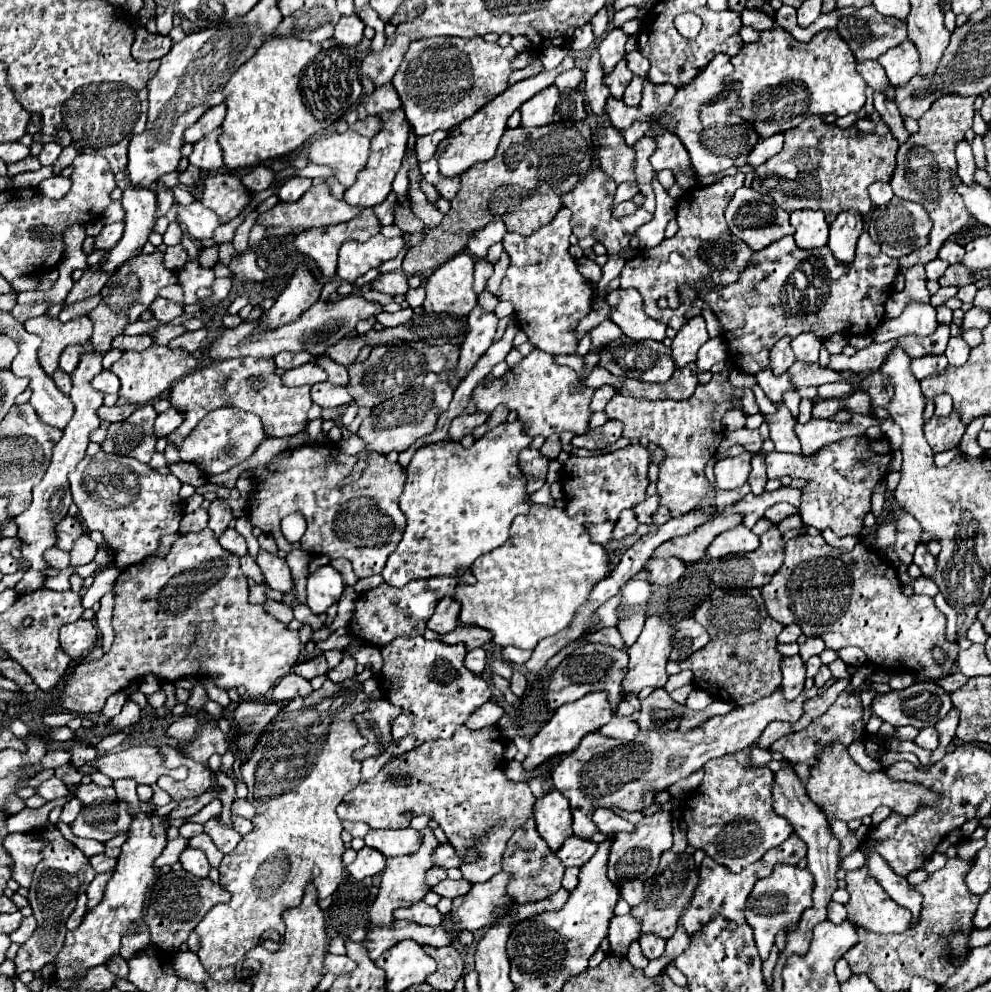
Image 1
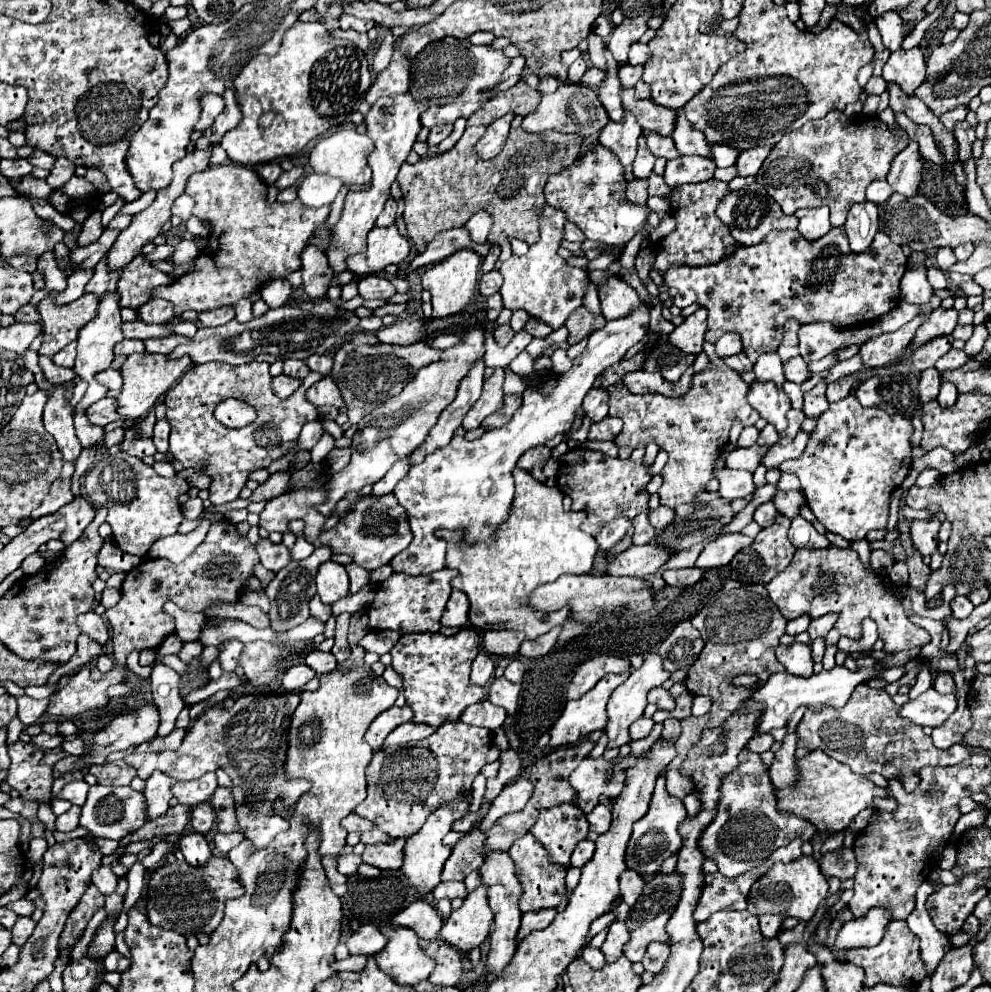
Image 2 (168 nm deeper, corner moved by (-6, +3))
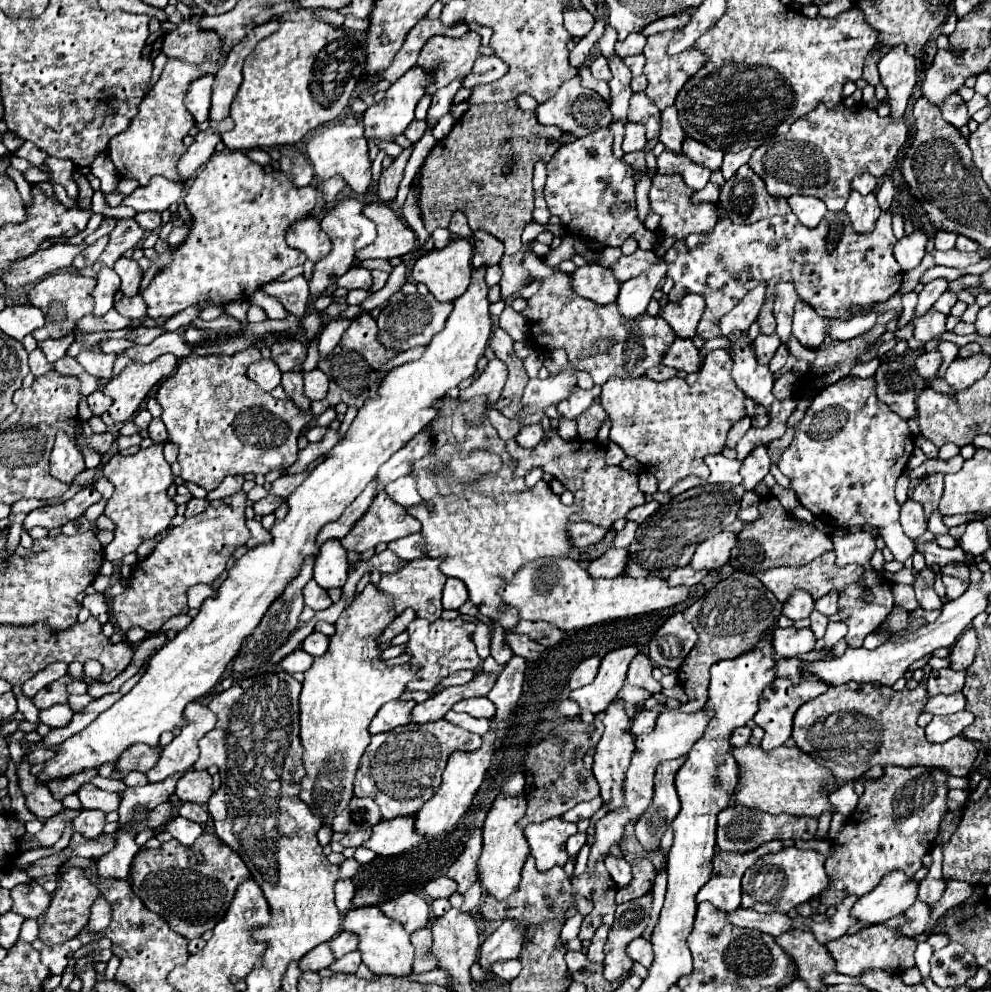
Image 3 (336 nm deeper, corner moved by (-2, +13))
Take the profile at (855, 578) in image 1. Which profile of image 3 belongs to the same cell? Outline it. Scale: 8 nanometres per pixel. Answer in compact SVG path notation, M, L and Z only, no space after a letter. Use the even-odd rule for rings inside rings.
M825 553L825 557L817 557L817 561L811 561L811 565L803 565L803 567L775 567L769 571L757 571L755 577L781 601L785 603L789 593L793 593L793 589L805 589L811 593L813 599L819 599L823 595L827 595L829 591L837 589L841 591L845 585L849 583L857 583L863 575L863 567L861 565L847 565L847 567L837 567L835 565L835 553Z

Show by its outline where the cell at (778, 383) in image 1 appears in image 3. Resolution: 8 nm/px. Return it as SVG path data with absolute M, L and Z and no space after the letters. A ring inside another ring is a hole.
M759 333L759 337L755 339L755 353L757 353L759 361L761 361L763 365L767 365L767 363L771 361L771 357L775 355L775 351L777 351L779 345L781 345L781 341L779 341L777 333L773 333L773 335L763 335L763 333Z

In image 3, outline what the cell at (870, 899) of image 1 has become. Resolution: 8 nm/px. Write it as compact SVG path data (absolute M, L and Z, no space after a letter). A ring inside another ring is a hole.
M883 767L881 779L865 777L865 793L859 797L855 811L833 839L833 855L825 861L831 885L821 891L819 899L827 907L839 905L847 895L863 897L891 871L901 869L913 877L921 867L923 855L935 843L939 823L947 813L947 773L925 767Z

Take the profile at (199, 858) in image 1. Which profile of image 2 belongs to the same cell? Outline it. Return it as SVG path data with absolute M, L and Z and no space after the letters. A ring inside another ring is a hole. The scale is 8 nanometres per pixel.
M201 833L183 835L177 845L179 845L179 849L181 849L181 853L189 865L193 865L193 867L207 865L209 857L211 857L211 847Z

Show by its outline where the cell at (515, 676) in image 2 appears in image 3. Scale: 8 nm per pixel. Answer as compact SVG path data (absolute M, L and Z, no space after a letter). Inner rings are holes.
M493 623L493 633L491 633L491 657L499 663L505 665L511 657L513 651L509 649L507 641L505 641L505 629L499 623Z

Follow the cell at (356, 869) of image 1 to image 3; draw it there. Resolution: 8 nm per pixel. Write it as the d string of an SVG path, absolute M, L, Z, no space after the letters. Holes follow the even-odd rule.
M403 815L393 821L379 821L373 825L373 835L363 843L363 847L377 855L397 855L415 847L421 837L423 835L415 829L415 815Z

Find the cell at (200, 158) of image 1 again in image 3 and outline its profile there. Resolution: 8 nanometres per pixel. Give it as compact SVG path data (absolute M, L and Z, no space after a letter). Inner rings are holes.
M267 21L263 25L257 25L253 31L247 33L247 37L243 41L239 41L225 57L223 67L217 71L215 75L215 83L213 83L213 105L211 105L211 121L221 121L225 117L229 117L229 107L233 103L233 97L243 81L241 75L241 67L245 57L255 49L255 45L273 35L279 29L279 21Z

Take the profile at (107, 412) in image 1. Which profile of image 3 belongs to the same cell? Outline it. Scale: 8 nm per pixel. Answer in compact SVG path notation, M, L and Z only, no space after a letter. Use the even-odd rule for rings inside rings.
M101 391L91 393L91 395L87 397L87 401L89 401L89 407L91 407L93 415L101 415L101 413L105 413L105 411L111 407L111 397L103 395Z

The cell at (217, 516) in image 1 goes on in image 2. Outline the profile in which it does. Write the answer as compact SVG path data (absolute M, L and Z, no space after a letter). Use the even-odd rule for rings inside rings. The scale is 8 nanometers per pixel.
M249 361L243 365L227 365L227 363L203 363L203 365L195 365L191 367L179 381L177 385L173 385L167 395L165 395L165 405L167 405L167 419L171 423L171 437L169 437L169 451L173 453L173 457L177 461L181 461L185 467L193 467L197 461L207 459L207 467L205 473L211 475L211 487L209 487L209 501L213 505L225 505L231 503L239 497L239 491L245 487L247 483L247 475L255 469L263 469L267 467L271 461L283 457L289 449L295 447L297 437L301 433L303 423L317 419L317 407L313 403L307 401L307 390L313 383L323 378L319 373L311 371L303 380L303 383L287 399L281 399L275 395L273 391L273 377L269 375L269 363L261 363L261 361ZM227 397L235 397L241 401L247 401L249 405L253 405L259 413L257 421L251 423L247 427L241 429L229 429L218 422L214 415L214 409L219 401L227 399Z

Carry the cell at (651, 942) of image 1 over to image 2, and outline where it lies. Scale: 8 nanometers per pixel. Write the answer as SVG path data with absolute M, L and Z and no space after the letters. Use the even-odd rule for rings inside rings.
M651 943L647 947L647 953L645 953L645 957L643 957L641 963L643 963L645 971L657 973L665 965L667 957L669 957L669 945L667 943Z

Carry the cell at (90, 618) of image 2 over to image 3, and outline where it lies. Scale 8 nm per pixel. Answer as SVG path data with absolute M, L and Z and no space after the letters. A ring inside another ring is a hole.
M93 593L93 595L87 595L83 599L83 607L91 611L93 617L97 617L101 623L107 623L109 621L109 615L111 615L111 609L109 609L109 601L103 593Z

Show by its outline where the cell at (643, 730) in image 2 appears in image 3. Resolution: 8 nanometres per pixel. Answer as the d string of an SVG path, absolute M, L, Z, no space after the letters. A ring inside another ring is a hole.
M641 711L633 723L631 733L633 735L643 735L643 733L651 733L655 729L655 721L657 721L657 713L653 711Z

